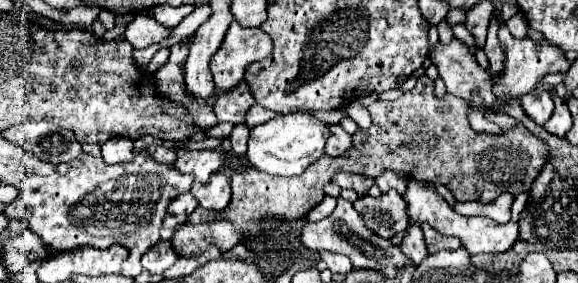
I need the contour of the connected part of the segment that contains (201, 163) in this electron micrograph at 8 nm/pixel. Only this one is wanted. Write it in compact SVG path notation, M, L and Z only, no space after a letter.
M228 137L223 139L223 143L217 149L201 149L201 151L177 149L175 167L181 173L195 175L195 179L199 181L209 181L211 173L219 171L231 153L233 151Z

